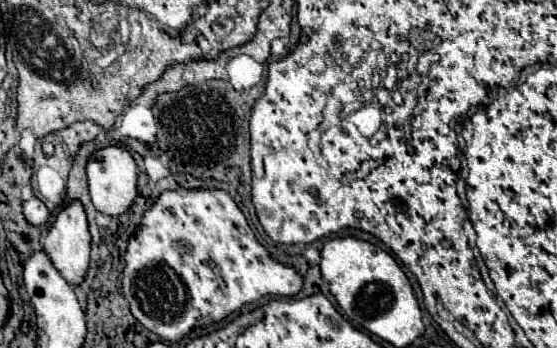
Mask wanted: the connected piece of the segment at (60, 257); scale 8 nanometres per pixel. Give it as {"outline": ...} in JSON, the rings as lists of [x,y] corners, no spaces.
{"outline":[[[74,201],[70,207],[64,207],[58,213],[56,223],[50,227],[48,235],[42,241],[42,251],[50,257],[52,265],[58,269],[58,273],[62,273],[62,277],[70,285],[80,285],[84,281],[90,263],[90,231],[88,231],[86,213],[78,201]]]}

